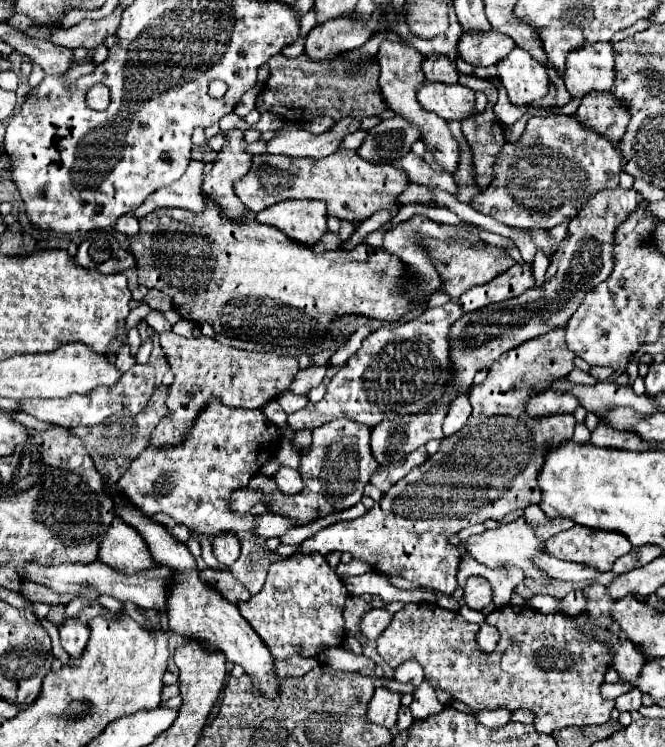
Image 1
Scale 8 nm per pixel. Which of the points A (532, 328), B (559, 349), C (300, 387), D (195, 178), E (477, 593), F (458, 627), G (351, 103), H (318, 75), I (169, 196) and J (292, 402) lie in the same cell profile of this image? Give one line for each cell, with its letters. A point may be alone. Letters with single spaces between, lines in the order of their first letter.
A
B
C
D I
E
F
G H
J

